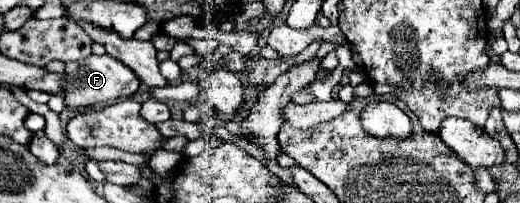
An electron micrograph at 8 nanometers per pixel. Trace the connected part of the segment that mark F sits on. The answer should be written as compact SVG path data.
M90 55L82 63L66 63L64 73L66 73L64 87L68 91L68 97L64 101L66 101L66 107L72 111L88 105L102 105L118 97L128 97L136 93L140 85L140 79L134 75L134 71L130 71L130 67L118 63L118 59L110 55Z

